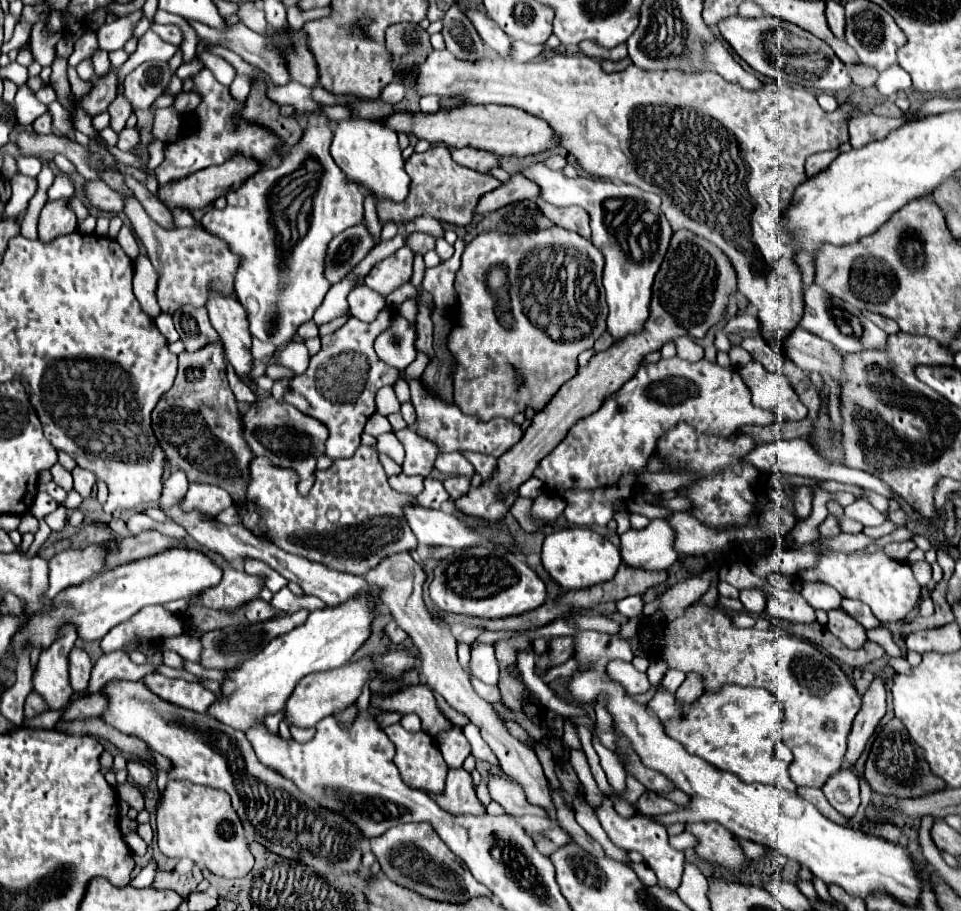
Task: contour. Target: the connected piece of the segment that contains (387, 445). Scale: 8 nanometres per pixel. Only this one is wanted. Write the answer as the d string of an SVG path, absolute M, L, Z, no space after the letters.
M389 431L389 433L383 433L383 435L379 435L377 437L377 449L379 449L379 453L387 453L393 461L397 461L399 465L403 463L403 445L399 443L399 439L395 437L395 433L393 431Z

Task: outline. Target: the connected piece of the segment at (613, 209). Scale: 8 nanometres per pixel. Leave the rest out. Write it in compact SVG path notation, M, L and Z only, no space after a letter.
M531 163L521 169L521 175L539 185L539 197L557 207L579 205L591 215L593 245L605 257L603 287L607 293L609 317L607 331L615 341L627 335L641 333L649 319L651 287L659 271L663 255L671 239L671 225L661 213L661 199L655 193L637 189L635 185L601 181L591 177L569 179L561 171L551 171L543 163Z

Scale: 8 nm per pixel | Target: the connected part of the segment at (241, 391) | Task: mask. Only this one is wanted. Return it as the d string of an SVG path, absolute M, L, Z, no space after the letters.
M227 365L227 379L238 403L242 402L251 405L255 402L253 392L239 379L231 365Z

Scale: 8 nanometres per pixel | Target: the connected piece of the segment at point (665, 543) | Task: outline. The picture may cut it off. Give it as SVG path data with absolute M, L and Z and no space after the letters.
M653 519L641 531L627 531L621 537L623 565L643 571L663 571L679 555L673 551L673 529L665 519Z

